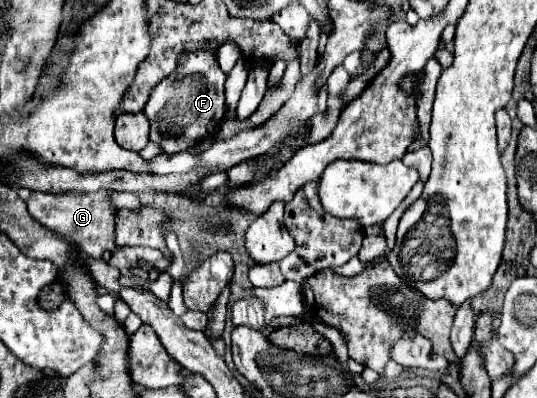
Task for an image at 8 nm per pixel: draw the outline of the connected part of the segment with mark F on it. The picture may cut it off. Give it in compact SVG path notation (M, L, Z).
M195 51L179 59L179 67L173 75L163 79L143 109L151 121L151 141L161 147L161 151L185 151L201 139L209 139L217 133L225 117L225 73L219 69L217 55L207 55L207 51Z

